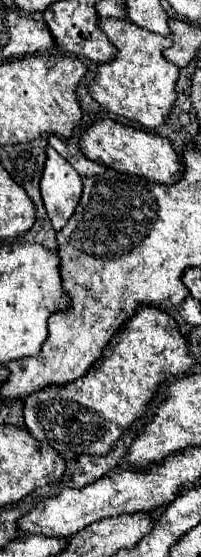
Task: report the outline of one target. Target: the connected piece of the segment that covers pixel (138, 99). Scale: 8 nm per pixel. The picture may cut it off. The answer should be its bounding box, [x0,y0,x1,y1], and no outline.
[90,18,178,128]

